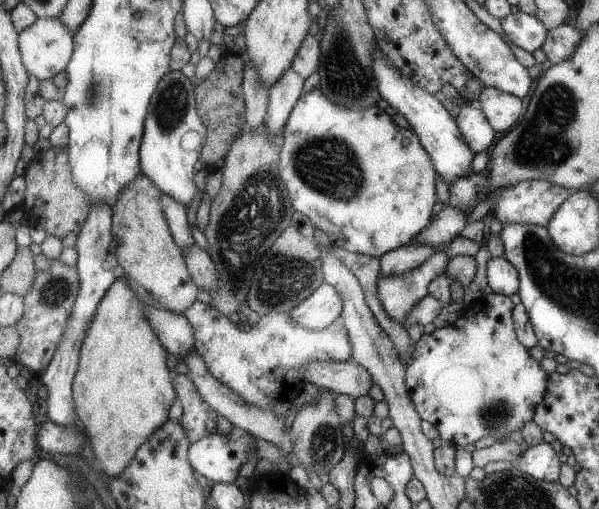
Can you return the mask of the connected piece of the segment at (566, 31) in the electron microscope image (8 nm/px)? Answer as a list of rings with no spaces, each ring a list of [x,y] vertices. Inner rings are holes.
[[[561,23],[559,26],[547,30],[546,40],[542,44],[541,50],[552,65],[567,61],[571,58],[576,44],[582,36],[583,33],[579,32],[573,24]]]

